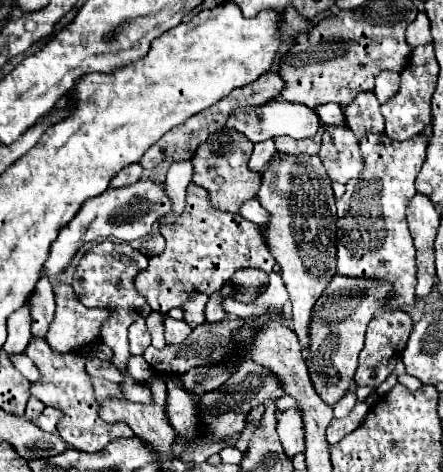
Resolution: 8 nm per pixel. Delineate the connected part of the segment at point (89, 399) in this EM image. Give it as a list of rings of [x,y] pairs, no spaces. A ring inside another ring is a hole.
[[[31,338],[31,346],[27,348],[27,356],[37,364],[37,368],[41,372],[41,382],[31,386],[31,398],[25,408],[25,416],[29,420],[35,420],[43,412],[45,404],[55,406],[55,408],[63,408],[65,416],[61,418],[61,422],[57,426],[61,438],[67,444],[71,444],[73,448],[83,450],[83,452],[91,452],[91,454],[101,452],[115,438],[125,438],[125,436],[131,438],[133,436],[133,430],[127,424],[107,424],[99,418],[99,414],[97,414],[99,405],[93,396],[91,378],[89,378],[89,374],[85,374],[85,358],[81,354],[71,354],[71,352],[57,354],[43,338]]]

